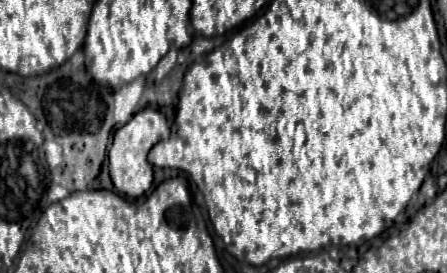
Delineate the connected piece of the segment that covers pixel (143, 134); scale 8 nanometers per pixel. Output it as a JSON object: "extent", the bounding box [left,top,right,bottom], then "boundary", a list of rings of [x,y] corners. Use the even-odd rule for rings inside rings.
{"extent":[109,109,169,199],"boundary":[[[155,109],[139,111],[127,125],[123,125],[115,133],[113,145],[109,149],[109,173],[111,173],[113,185],[119,193],[123,193],[131,199],[141,199],[149,193],[149,189],[153,185],[153,169],[147,161],[147,155],[153,145],[157,145],[159,141],[167,141],[167,139],[169,139],[167,119],[163,113],[159,113]]]}

